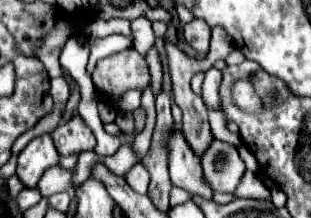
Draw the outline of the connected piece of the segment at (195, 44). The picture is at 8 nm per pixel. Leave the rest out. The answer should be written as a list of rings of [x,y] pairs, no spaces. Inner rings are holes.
[[[193,19],[191,23],[187,23],[185,27],[185,41],[201,55],[209,53],[209,39],[211,39],[211,27],[201,21],[201,19]]]

